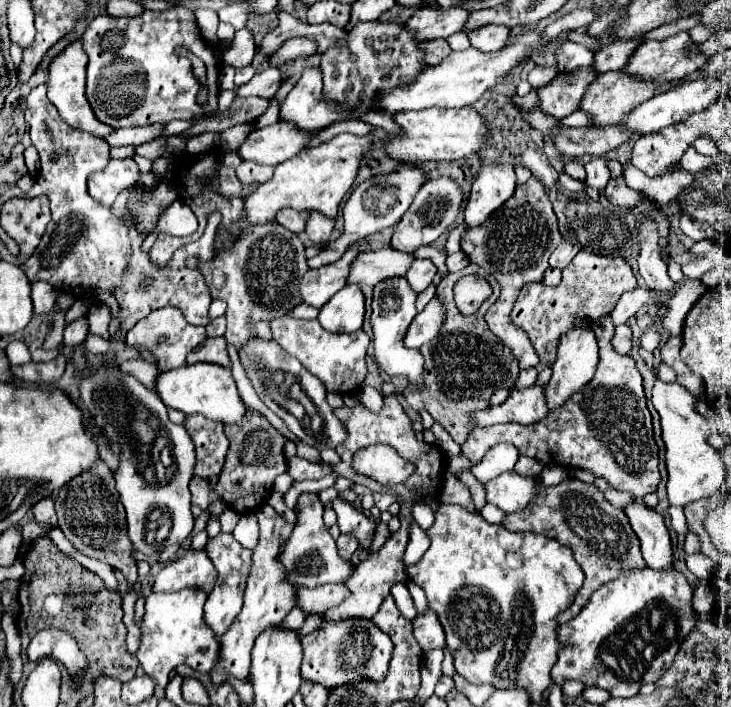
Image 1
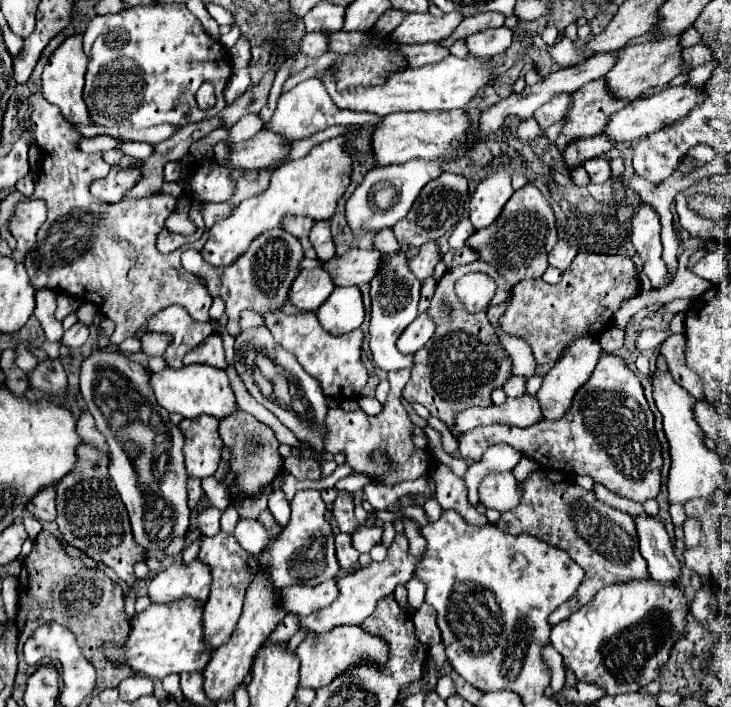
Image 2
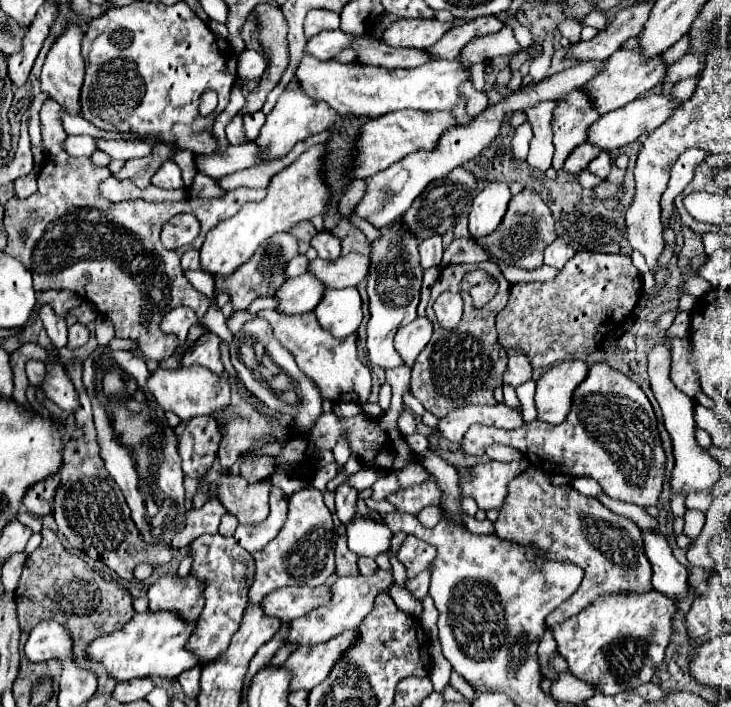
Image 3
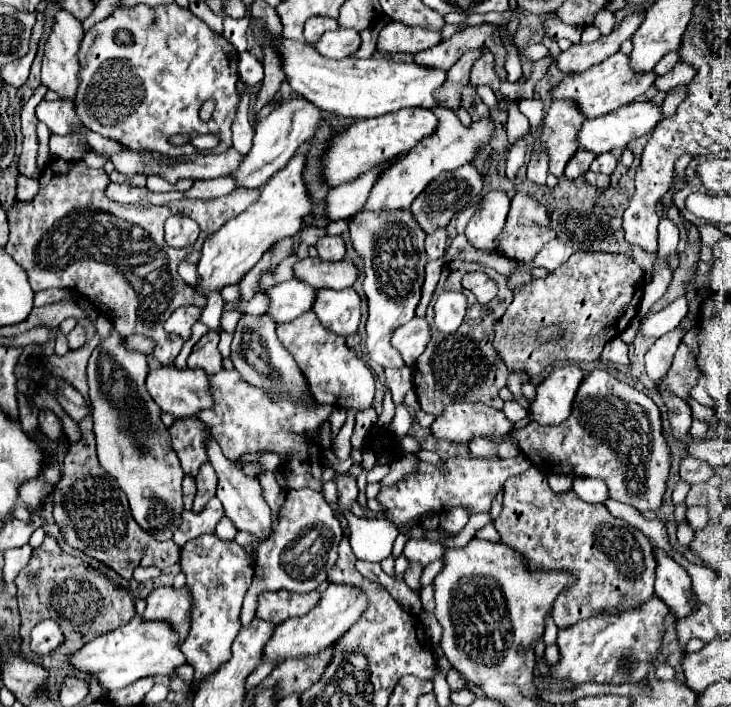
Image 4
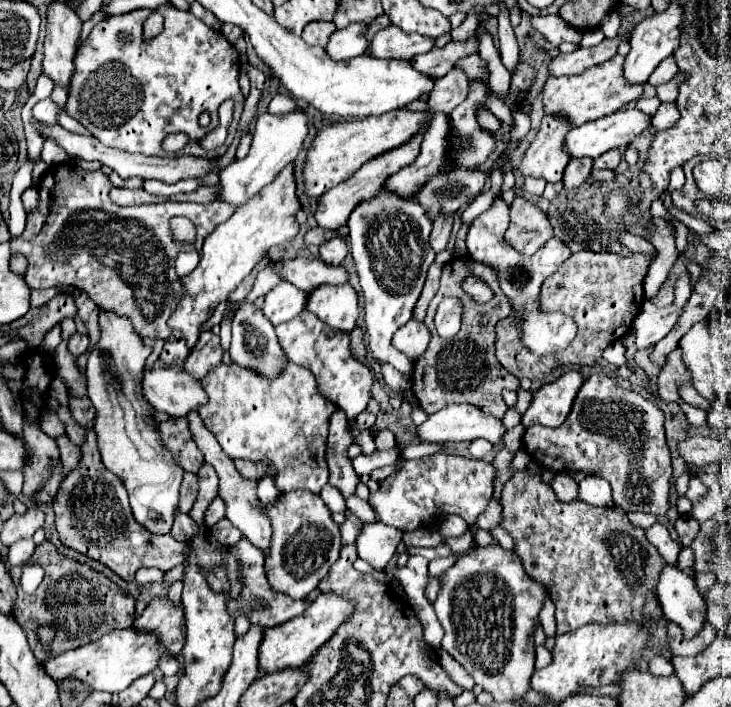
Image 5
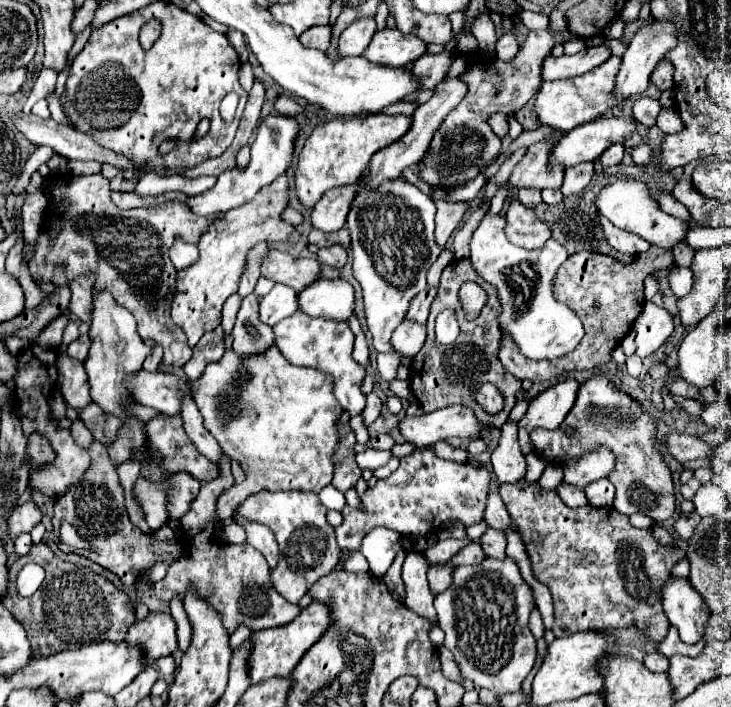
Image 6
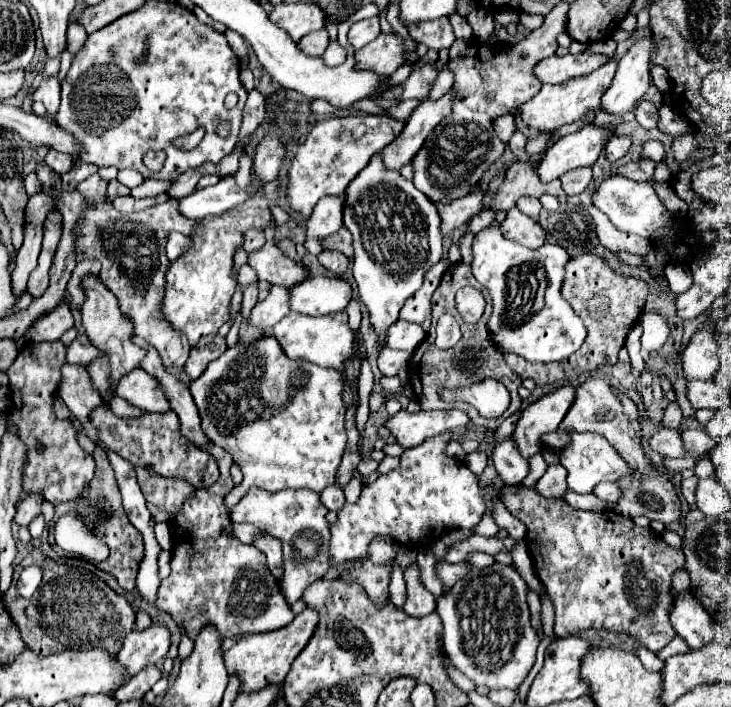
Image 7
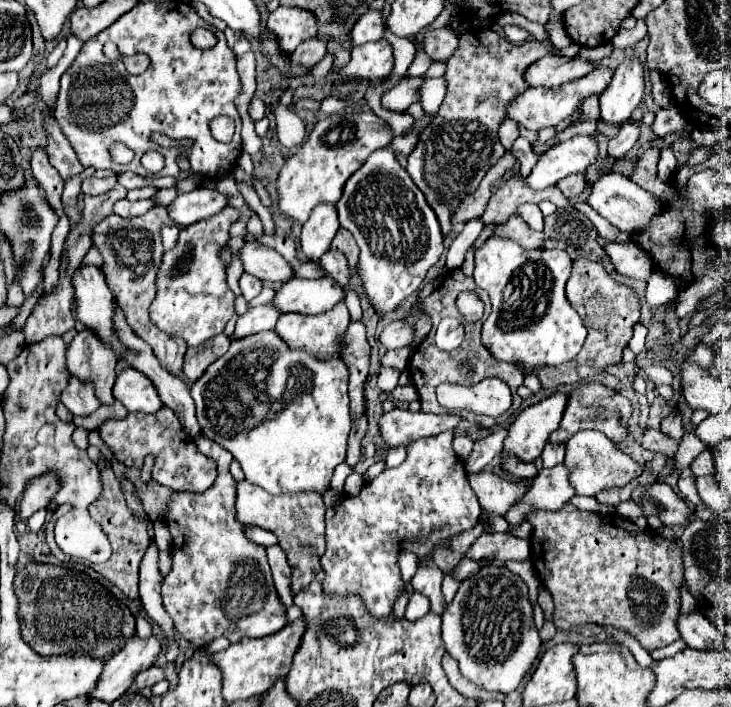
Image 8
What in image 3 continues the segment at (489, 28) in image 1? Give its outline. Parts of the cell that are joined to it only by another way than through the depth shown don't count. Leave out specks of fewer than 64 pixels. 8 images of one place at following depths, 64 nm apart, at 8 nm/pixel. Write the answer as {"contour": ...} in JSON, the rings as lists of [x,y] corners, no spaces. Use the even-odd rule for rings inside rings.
{"contour":[[[502,28],[494,34],[488,36],[476,36],[474,40],[470,40],[464,50],[462,50],[462,64],[476,64],[482,60],[490,60],[494,56],[504,56],[504,54],[512,54],[520,48],[520,44],[514,40],[514,34],[510,28]]]}

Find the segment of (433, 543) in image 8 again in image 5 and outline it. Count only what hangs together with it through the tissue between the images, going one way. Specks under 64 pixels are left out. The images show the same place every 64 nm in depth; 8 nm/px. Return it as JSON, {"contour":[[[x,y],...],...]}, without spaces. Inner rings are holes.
{"contour":[[[434,454],[418,460],[408,460],[400,472],[380,482],[380,490],[370,496],[370,506],[388,526],[398,530],[414,530],[430,526],[438,514],[460,514],[468,524],[474,524],[478,514],[488,508],[498,470],[492,462],[464,458],[454,454]],[[346,512],[346,522],[340,526],[342,544],[354,544],[356,536],[358,536],[358,532],[360,532],[360,526],[362,526],[362,522],[360,522],[354,514]]]}

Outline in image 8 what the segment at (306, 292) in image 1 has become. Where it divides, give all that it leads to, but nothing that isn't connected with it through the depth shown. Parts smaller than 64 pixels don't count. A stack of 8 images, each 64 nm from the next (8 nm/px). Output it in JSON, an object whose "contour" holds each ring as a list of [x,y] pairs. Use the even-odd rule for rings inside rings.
{"contour":[[[268,302],[264,306],[248,308],[248,312],[238,318],[234,336],[244,338],[244,336],[250,336],[250,334],[256,334],[256,332],[274,330],[280,316],[282,316],[282,312],[272,302]]]}

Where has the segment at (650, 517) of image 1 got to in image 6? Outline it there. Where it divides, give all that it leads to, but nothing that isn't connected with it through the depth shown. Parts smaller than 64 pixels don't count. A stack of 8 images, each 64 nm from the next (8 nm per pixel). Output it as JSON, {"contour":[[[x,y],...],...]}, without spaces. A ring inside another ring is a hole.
{"contour":[[[670,576],[662,586],[662,604],[666,618],[678,628],[680,640],[698,642],[708,626],[708,606],[688,578]]]}

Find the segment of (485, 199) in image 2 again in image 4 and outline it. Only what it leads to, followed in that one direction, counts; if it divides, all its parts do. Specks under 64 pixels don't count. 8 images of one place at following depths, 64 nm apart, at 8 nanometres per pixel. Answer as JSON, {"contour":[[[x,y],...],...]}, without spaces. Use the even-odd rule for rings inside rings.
{"contour":[[[490,190],[480,200],[480,210],[472,216],[466,226],[466,238],[480,250],[496,252],[496,238],[504,228],[510,198],[504,190]]]}

